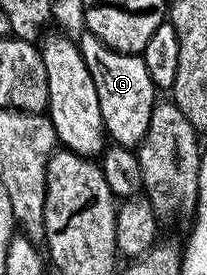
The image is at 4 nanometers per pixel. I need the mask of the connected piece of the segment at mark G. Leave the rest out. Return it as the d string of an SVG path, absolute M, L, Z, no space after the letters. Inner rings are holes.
M84 31L81 34L78 37L80 54L98 91L98 107L102 107L104 132L115 144L136 149L150 127L150 115L158 100L156 84L150 79L150 71L146 71L143 56L111 49L93 33Z

